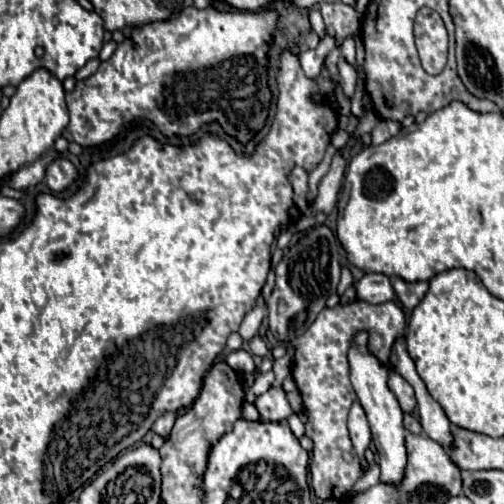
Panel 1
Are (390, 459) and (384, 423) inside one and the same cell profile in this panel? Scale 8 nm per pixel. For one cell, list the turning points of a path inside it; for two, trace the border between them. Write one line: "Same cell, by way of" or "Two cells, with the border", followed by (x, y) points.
Same cell, by way of (387, 439)

